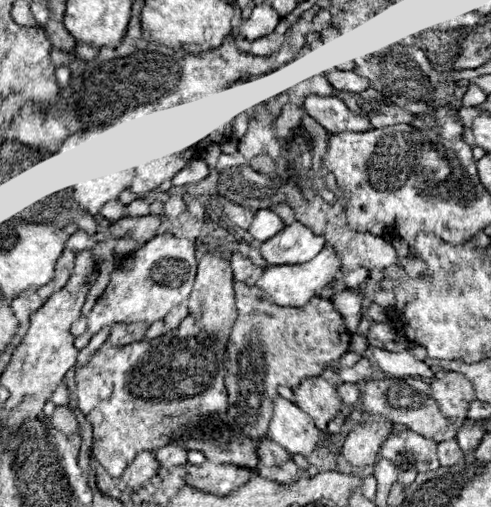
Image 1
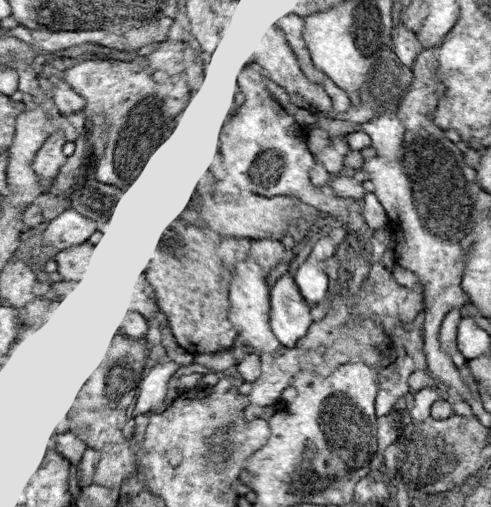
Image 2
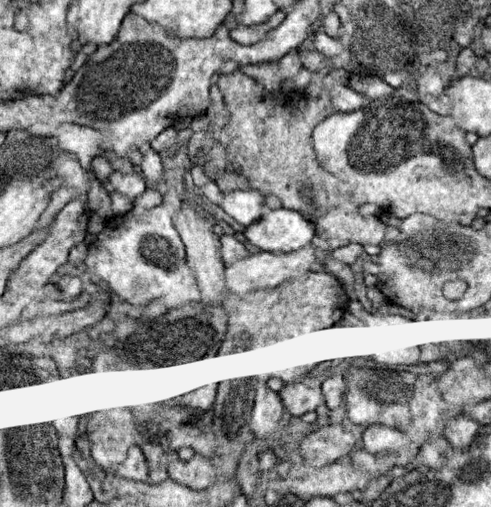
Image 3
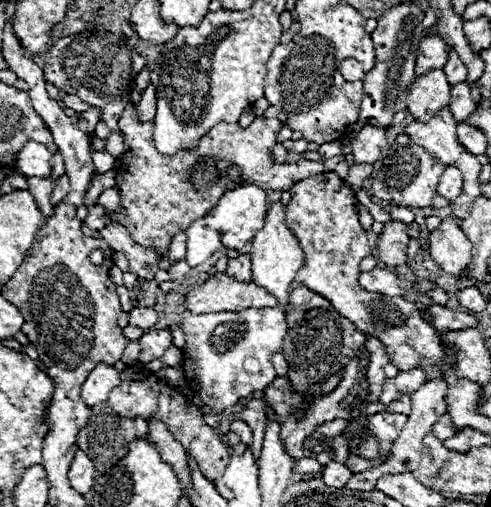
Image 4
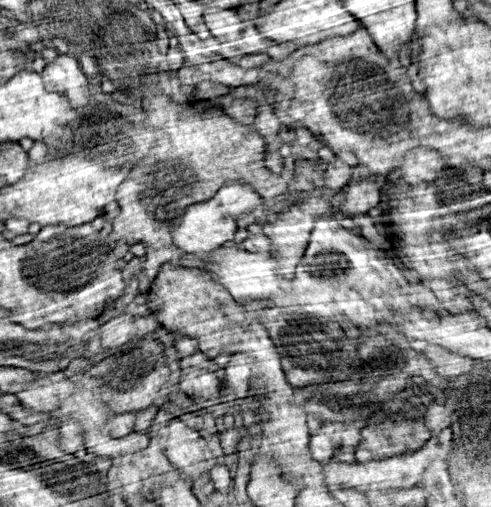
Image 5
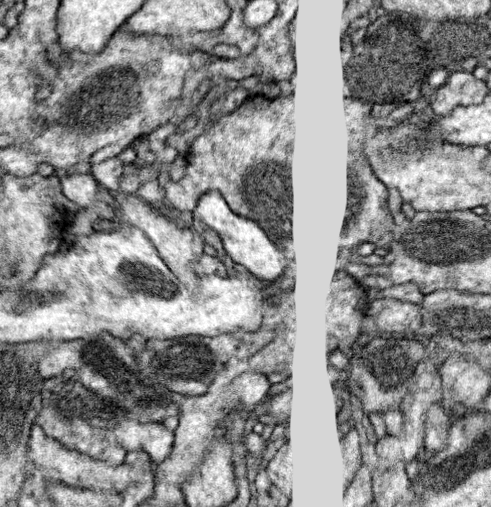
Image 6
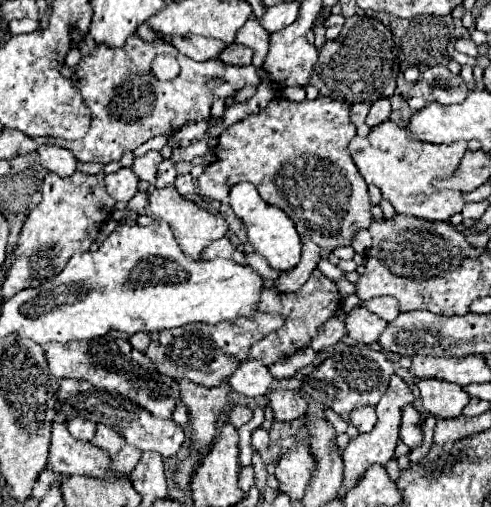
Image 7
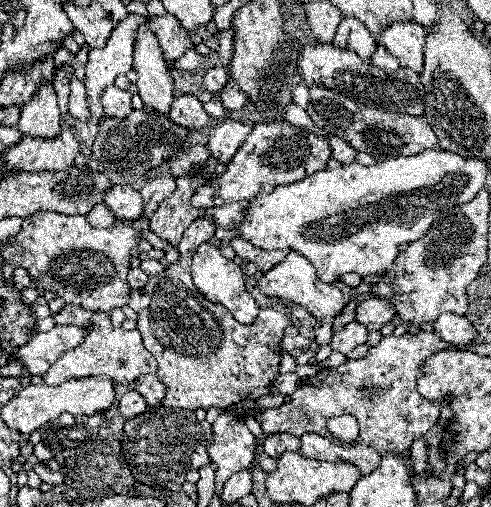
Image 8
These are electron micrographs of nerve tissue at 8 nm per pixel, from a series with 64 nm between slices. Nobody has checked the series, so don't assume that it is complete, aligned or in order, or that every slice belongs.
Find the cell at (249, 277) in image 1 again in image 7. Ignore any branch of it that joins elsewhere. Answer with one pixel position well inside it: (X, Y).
(221, 248)

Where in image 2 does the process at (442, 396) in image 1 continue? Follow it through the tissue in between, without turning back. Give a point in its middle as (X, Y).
(96, 429)

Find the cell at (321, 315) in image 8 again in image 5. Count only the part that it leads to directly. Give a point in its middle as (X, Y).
(288, 233)

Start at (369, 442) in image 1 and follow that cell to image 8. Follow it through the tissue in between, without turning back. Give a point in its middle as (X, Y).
(173, 39)

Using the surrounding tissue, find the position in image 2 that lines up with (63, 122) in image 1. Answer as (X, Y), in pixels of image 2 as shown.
(415, 128)

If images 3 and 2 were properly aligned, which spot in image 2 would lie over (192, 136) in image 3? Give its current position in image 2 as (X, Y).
(377, 241)

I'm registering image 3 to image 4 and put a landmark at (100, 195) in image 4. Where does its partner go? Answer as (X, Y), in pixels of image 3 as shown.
(252, 79)

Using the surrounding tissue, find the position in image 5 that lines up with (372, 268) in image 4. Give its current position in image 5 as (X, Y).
(226, 366)

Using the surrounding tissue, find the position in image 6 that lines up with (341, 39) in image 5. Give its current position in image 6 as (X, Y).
(141, 39)

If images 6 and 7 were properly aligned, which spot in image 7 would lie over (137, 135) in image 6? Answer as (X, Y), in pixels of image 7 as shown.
(169, 133)

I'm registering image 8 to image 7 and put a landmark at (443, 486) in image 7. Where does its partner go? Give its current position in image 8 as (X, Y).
(36, 29)

